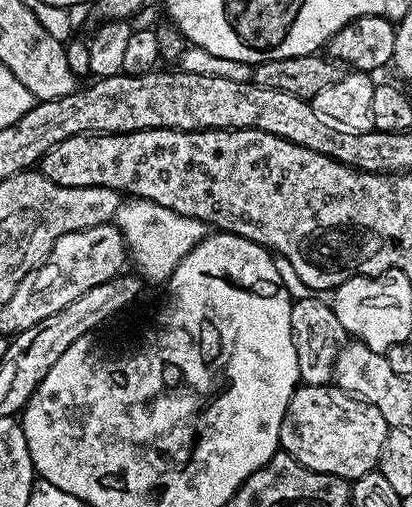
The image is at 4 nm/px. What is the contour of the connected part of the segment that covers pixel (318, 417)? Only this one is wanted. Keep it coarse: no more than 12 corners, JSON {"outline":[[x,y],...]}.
{"outline":[[300,385],[279,446],[354,481],[378,468],[387,428],[340,387]]}

